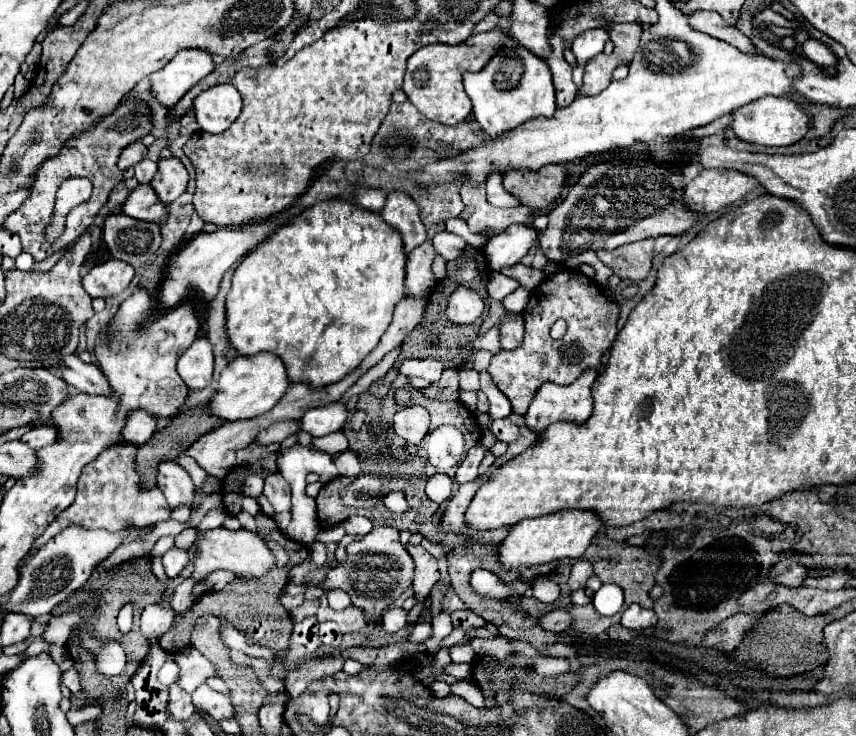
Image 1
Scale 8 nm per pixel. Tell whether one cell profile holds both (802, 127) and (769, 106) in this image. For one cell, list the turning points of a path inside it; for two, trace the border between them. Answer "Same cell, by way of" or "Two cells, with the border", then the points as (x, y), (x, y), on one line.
Same cell, by way of (796, 123)

